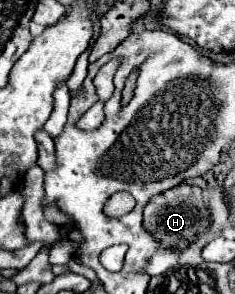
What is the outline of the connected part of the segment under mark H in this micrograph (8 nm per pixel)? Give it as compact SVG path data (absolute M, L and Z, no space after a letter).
M181 183L179 187L173 187L169 191L155 195L143 209L143 223L145 223L143 225L145 231L153 239L157 239L161 243L161 247L173 249L173 251L185 251L191 243L197 241L197 237L201 233L205 233L205 229L211 223L209 221L209 209L205 205L201 187Z

